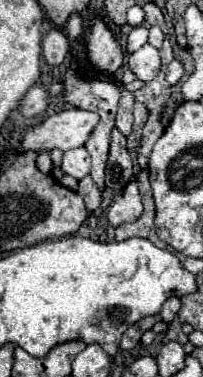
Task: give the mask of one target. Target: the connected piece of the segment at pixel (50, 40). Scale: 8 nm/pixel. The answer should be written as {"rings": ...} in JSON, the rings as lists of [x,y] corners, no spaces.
{"rings":[[[52,28],[52,30],[44,36],[44,40],[42,40],[42,54],[44,54],[44,58],[46,58],[46,62],[48,62],[50,66],[62,64],[62,60],[64,60],[66,54],[68,54],[68,38],[66,38],[60,30]]]}

